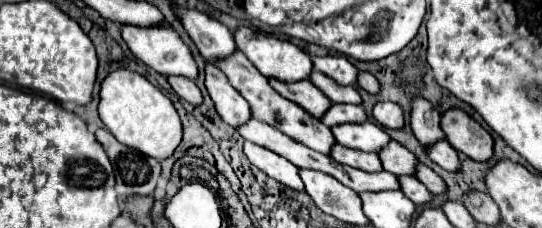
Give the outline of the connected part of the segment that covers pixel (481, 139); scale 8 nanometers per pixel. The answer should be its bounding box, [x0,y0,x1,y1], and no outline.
[441,108,493,160]

